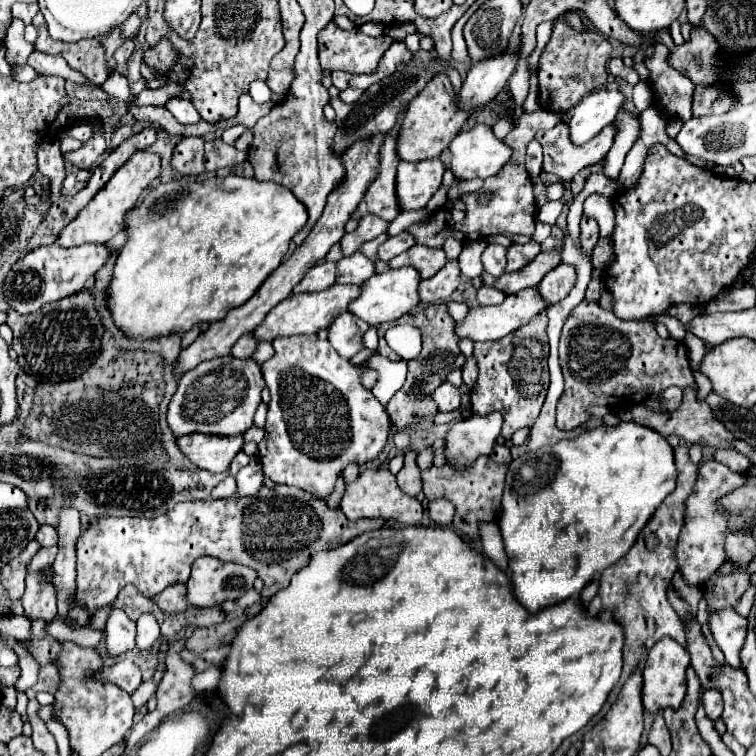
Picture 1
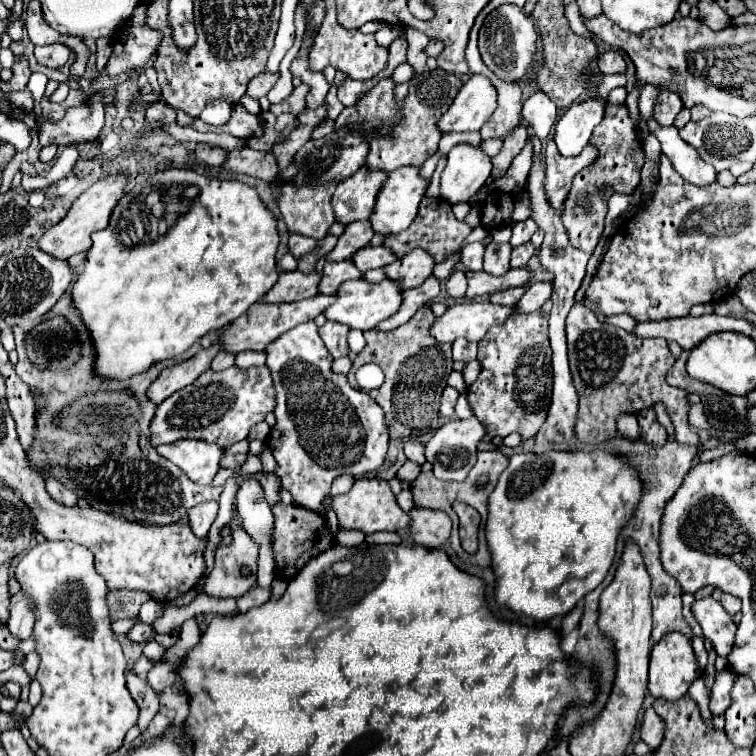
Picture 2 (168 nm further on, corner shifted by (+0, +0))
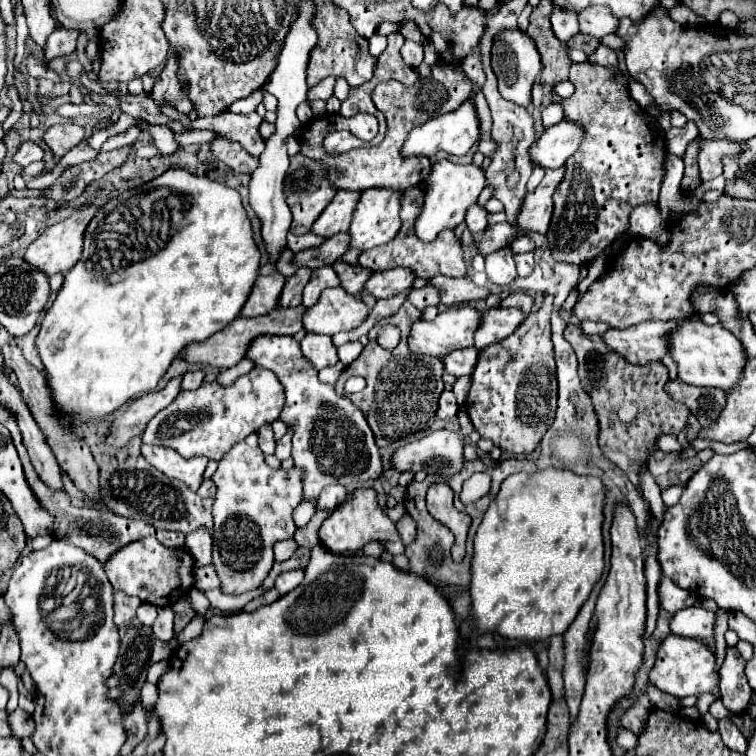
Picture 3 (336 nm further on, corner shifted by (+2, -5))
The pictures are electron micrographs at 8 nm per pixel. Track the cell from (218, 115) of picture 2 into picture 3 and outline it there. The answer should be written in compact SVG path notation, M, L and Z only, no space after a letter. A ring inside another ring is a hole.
M255 91L255 93L251 93L249 97L245 97L245 99L241 99L241 101L235 101L233 105L229 105L225 111L237 113L237 115L249 115L249 113L255 111L255 107L257 107L261 101L263 101L263 91Z

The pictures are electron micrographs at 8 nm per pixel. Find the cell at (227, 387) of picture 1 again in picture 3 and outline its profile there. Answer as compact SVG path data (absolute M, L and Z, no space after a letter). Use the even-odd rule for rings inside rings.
M255 367L229 387L213 381L203 383L195 391L181 391L169 407L147 423L143 443L171 447L183 457L205 455L219 461L237 441L243 441L249 433L257 433L265 423L273 423L283 409L283 401L285 393L277 375L269 373L269 369Z

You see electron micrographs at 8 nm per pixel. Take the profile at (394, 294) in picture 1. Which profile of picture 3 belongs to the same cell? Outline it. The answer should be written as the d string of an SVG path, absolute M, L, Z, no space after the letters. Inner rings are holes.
M325 289L319 301L307 309L303 317L303 327L321 335L335 335L339 331L351 331L359 327L369 315L367 303L357 295L345 293L345 289Z

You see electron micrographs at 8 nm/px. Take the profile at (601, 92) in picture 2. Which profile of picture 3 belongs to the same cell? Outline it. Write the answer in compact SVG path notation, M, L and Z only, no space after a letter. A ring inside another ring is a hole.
M560 104L549 105L541 113L544 127L549 128L557 124L561 119L563 119L563 115L563 108Z

